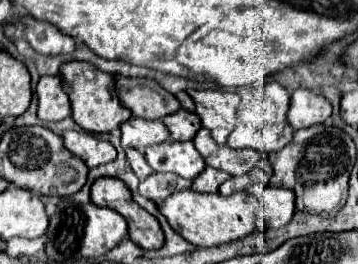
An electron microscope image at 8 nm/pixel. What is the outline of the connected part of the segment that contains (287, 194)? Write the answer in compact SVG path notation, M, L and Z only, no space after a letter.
M255 183L248 192L261 202L261 208L255 212L256 218L263 219L267 228L281 228L291 222L295 214L293 190Z

